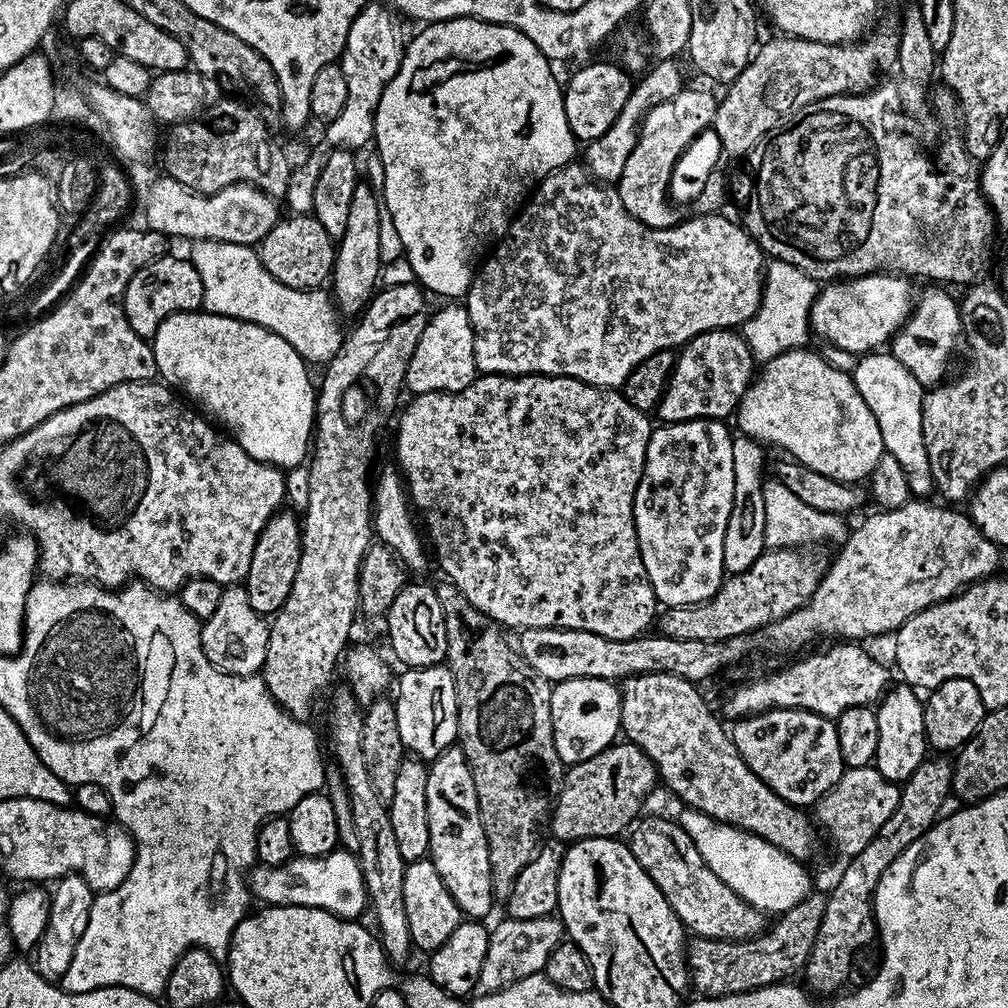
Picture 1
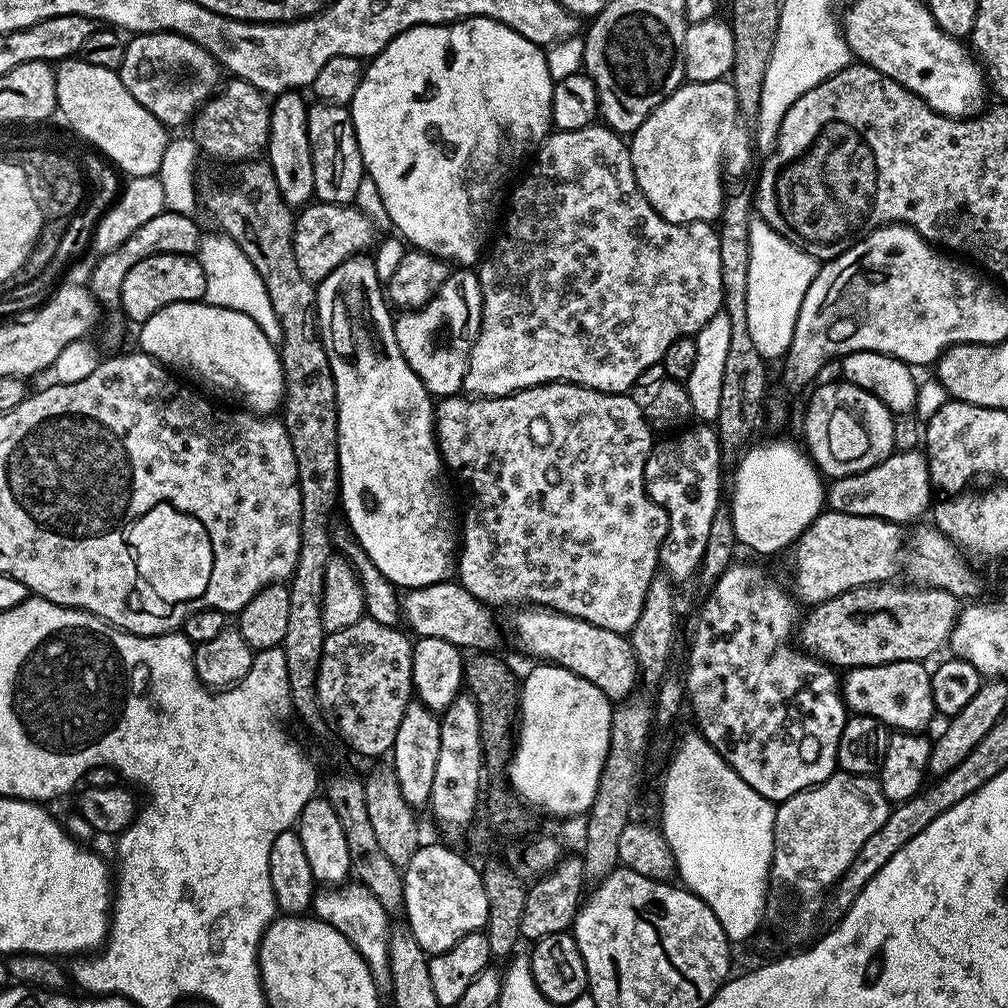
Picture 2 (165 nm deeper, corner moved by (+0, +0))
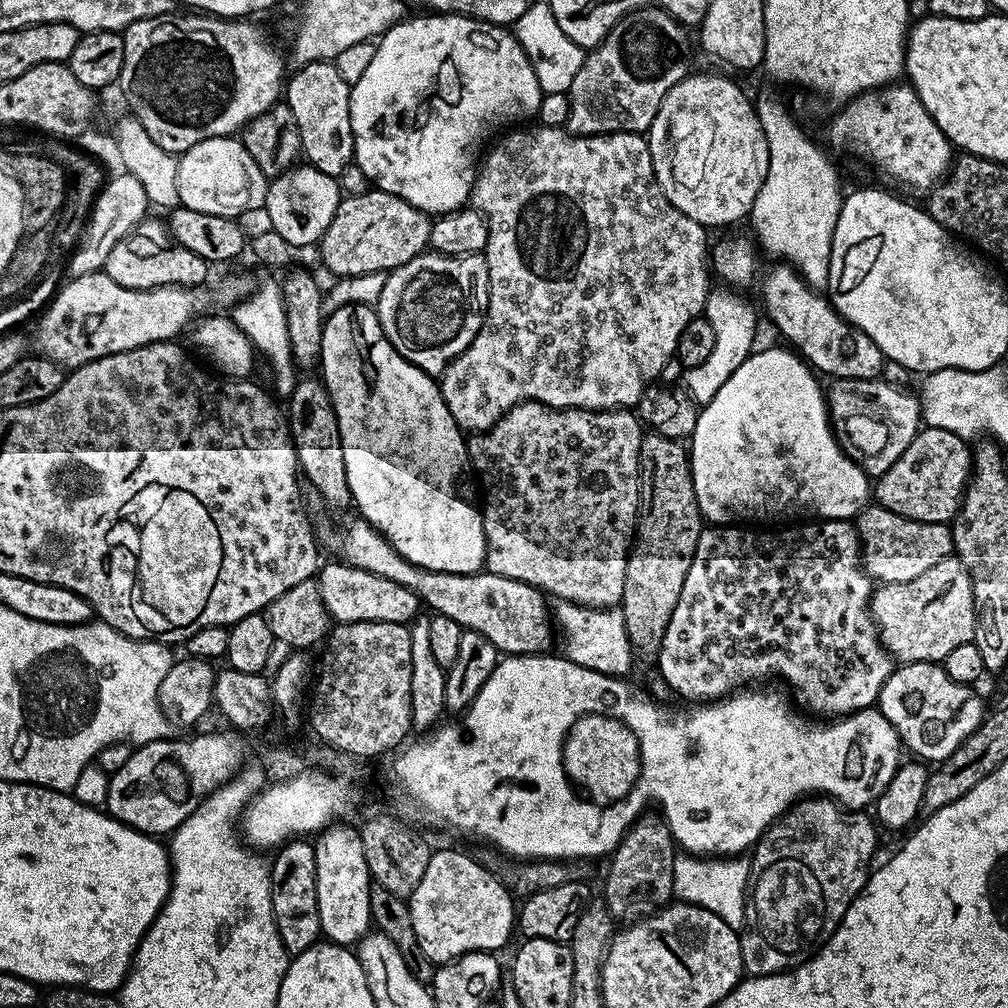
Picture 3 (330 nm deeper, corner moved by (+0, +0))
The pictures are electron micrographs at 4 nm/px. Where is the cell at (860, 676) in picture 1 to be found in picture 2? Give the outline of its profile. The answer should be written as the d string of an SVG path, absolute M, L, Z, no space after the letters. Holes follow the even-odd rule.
M918 660L850 668L842 676L842 695L849 713L873 716L892 730L923 733L936 712L931 681L929 669Z

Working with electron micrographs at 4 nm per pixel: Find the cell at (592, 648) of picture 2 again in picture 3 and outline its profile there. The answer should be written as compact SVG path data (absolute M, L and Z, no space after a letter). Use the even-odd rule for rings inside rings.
M362 518L355 519L344 529L335 528L332 524L317 527L314 535L319 547L325 553L333 552L337 561L349 564L351 568L370 570L370 574L378 574L378 578L390 578L390 582L406 586L406 590L413 592L425 609L433 608L431 611L435 615L454 618L461 628L482 634L482 638L494 642L497 653L534 656L551 649L548 647L552 644L554 624L550 619L549 601L540 589L514 578L502 578L487 570L446 574L414 566L397 554L381 532L371 528Z

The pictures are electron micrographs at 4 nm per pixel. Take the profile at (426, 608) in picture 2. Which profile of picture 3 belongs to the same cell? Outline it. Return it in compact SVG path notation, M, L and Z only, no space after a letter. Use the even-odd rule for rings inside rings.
M343 562L331 563L325 563L319 569L318 583L322 602L336 624L398 622L411 625L421 611L420 599L410 590L406 590L406 586L398 586L398 582L390 582L390 578L378 578L378 574L370 574L370 570L351 568Z

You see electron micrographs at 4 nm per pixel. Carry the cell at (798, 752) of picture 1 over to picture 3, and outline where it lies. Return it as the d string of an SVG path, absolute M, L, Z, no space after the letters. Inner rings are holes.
M817 520L811 522L796 522L793 528L780 528L777 532L755 532L752 526L708 526L701 532L698 538L698 546L694 550L694 562L690 562L690 570L686 570L686 582L682 582L682 595L678 597L678 606L674 606L674 614L670 614L670 626L666 626L666 638L662 638L660 655L658 657L658 675L665 679L672 688L677 697L685 696L688 702L716 702L737 690L743 689L751 680L768 680L771 676L777 676L780 680L785 680L792 688L800 691L800 696L816 712L825 712L828 718L843 718L851 713L859 712L865 708L873 707L879 701L880 687L890 678L894 667L894 661L891 656L885 652L884 647L880 645L880 635L876 633L876 623L872 620L870 605L872 603L872 594L874 591L874 581L862 567L862 549L860 546L860 533L857 532L855 523L852 520Z

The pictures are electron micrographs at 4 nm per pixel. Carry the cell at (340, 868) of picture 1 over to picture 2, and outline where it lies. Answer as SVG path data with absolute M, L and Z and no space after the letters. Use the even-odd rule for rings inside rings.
M345 882L339 886L324 886L317 891L312 898L311 911L315 919L326 922L338 930L358 950L358 954L368 963L368 969L377 989L388 990L392 986L392 975L390 974L390 962L388 961L388 933L390 931L390 914L366 890L366 886L355 882Z

